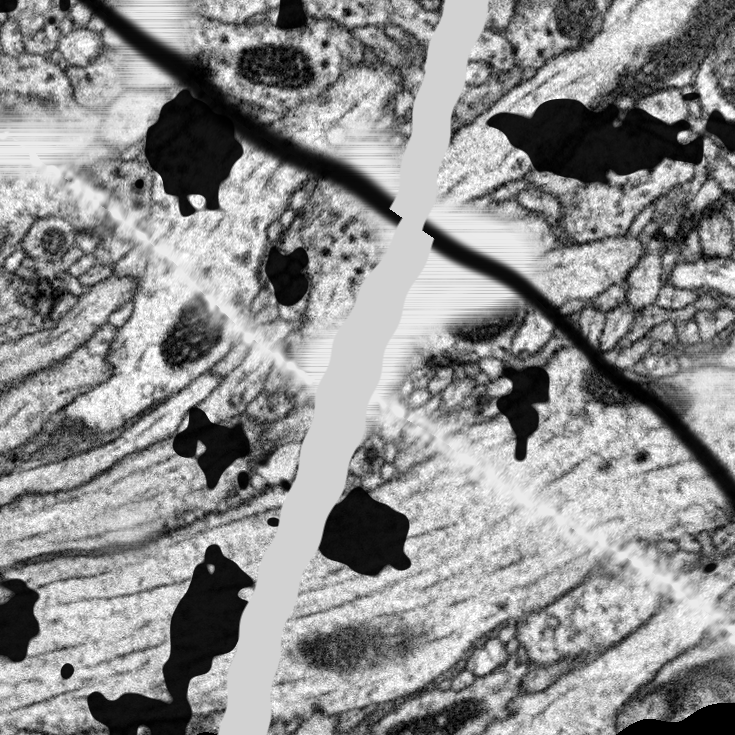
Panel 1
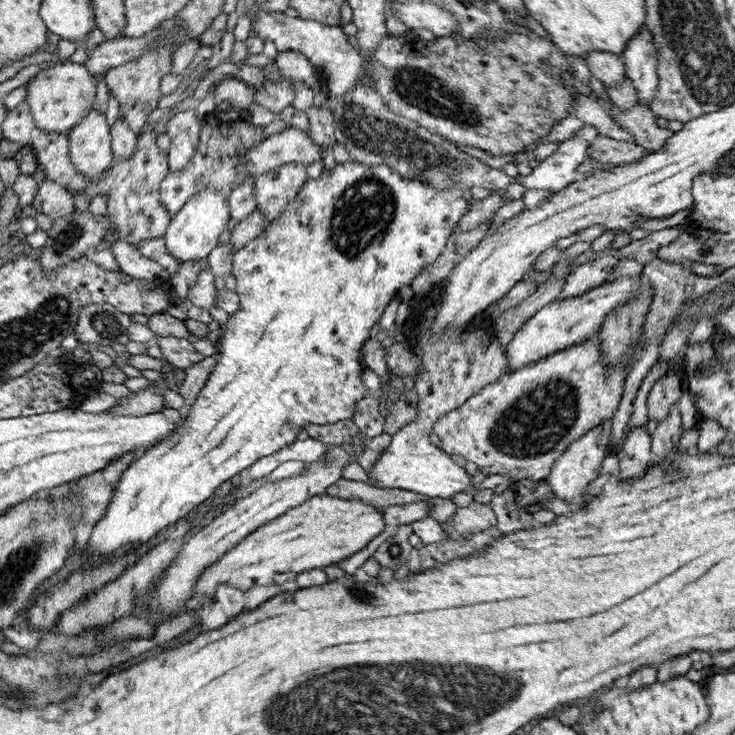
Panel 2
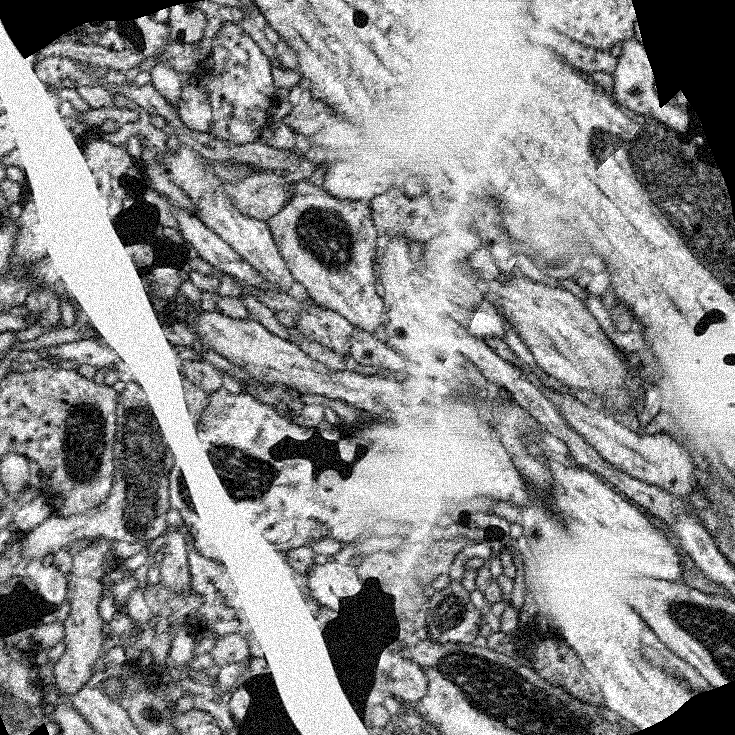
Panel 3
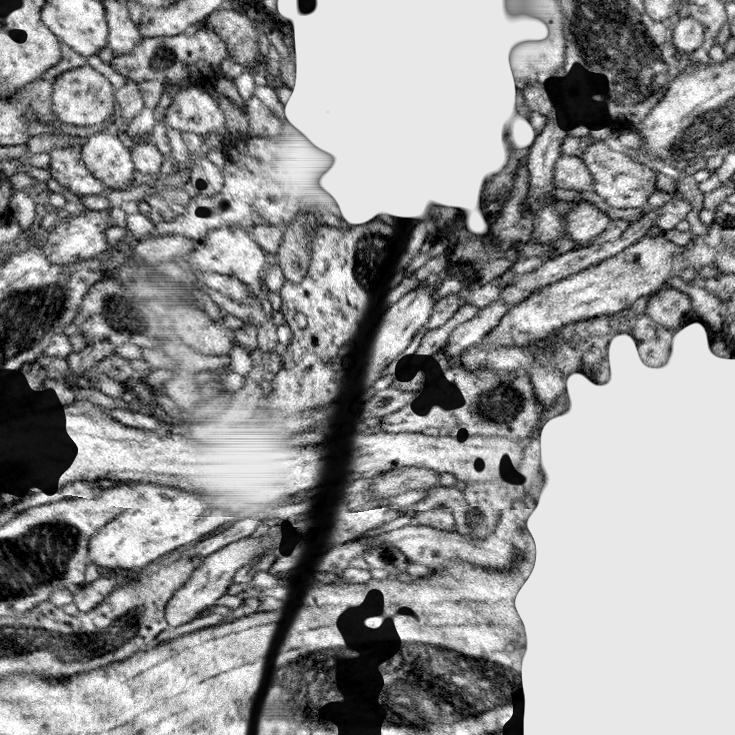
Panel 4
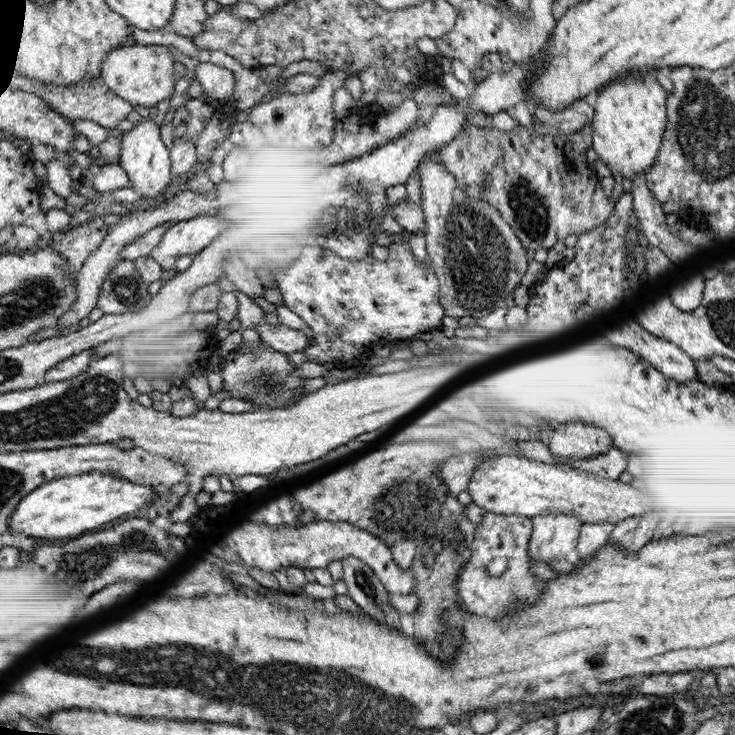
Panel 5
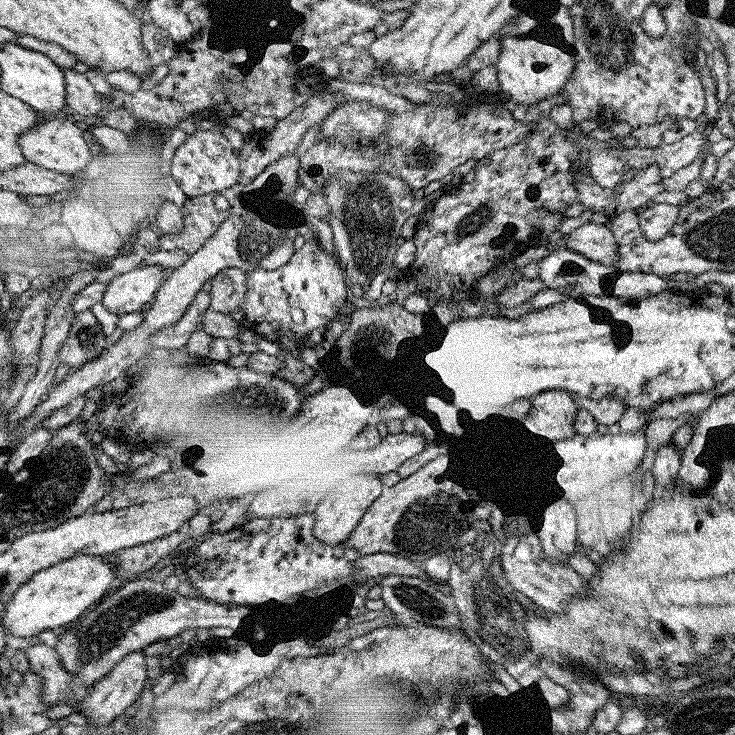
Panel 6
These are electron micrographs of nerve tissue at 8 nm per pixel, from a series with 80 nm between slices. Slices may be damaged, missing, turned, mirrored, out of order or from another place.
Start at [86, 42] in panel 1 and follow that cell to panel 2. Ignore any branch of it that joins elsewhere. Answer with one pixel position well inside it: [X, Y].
[184, 133]

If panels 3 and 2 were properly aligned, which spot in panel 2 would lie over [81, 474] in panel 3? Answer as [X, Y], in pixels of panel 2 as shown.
[419, 83]

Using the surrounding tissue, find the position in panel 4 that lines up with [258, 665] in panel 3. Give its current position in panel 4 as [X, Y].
[177, 184]

